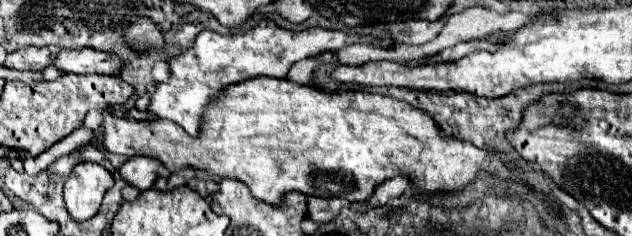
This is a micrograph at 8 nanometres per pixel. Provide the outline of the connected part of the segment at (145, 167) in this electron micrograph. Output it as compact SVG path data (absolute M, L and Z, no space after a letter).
M146 156L128 158L118 172L128 184L136 186L138 190L150 190L158 178L164 178L164 174L170 174L160 162L148 160Z

